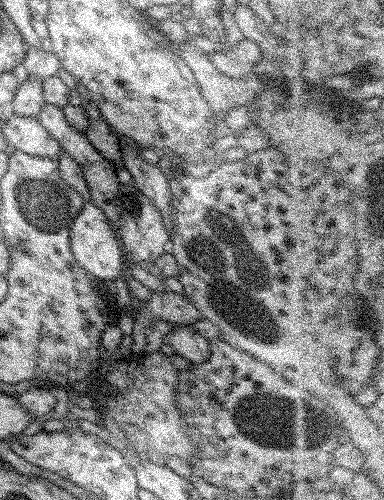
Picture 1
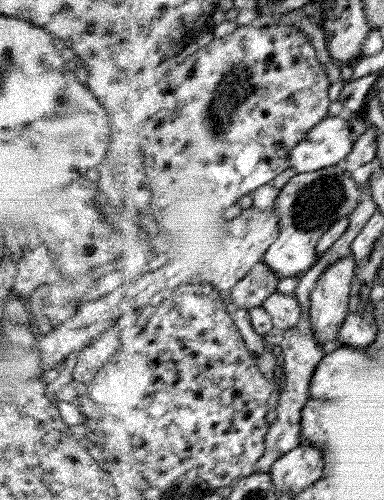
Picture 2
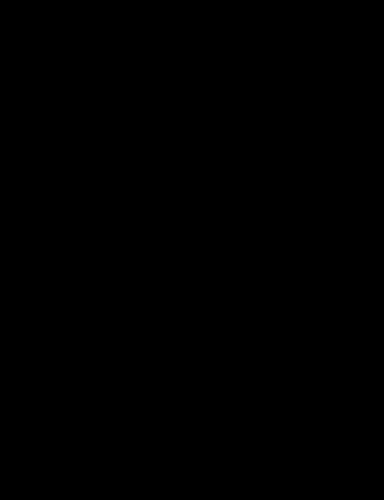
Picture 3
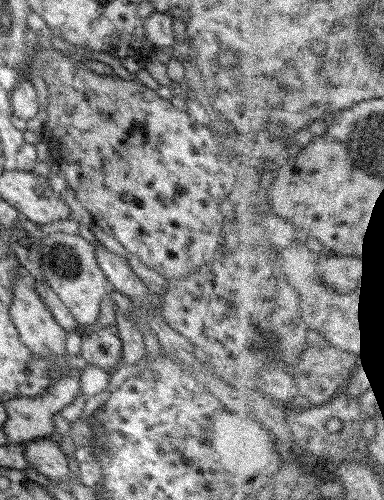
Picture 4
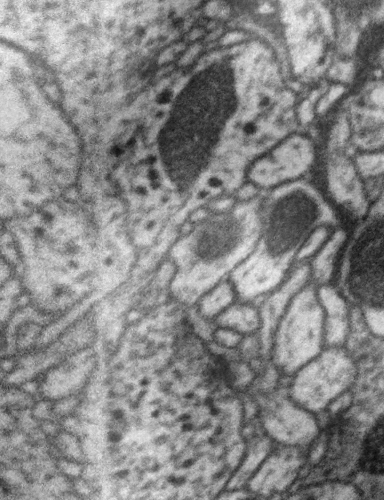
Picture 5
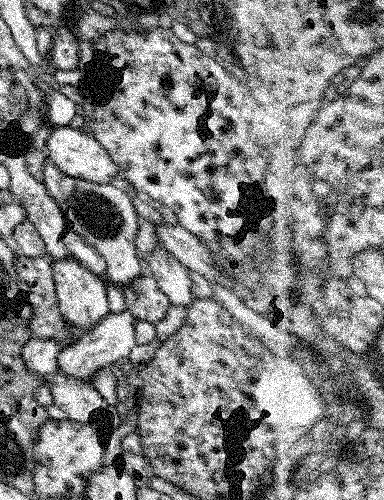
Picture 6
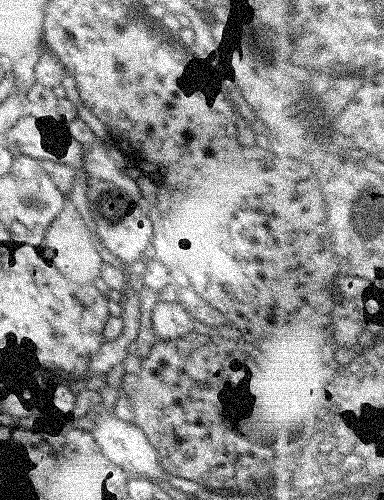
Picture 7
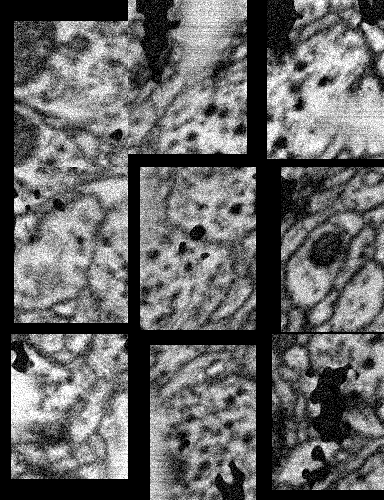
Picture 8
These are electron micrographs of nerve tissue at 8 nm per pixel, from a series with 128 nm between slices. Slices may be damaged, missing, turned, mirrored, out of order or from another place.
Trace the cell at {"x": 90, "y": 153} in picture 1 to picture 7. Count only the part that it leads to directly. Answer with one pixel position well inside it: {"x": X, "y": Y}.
{"x": 42, "y": 103}

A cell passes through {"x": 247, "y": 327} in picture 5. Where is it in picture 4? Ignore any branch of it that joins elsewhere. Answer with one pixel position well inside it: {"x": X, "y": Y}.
{"x": 28, "y": 419}

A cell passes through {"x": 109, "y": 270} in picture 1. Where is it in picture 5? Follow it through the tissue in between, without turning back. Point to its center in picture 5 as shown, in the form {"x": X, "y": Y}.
{"x": 298, "y": 339}

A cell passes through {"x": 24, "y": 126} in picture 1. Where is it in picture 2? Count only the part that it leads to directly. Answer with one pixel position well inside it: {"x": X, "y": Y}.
{"x": 327, "y": 143}

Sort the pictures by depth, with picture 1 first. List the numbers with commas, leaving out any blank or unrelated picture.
1, 7, 8, 4, 6, 2, 5

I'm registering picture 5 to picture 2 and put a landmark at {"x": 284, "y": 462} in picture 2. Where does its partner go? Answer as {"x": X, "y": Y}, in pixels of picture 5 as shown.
{"x": 261, "y": 476}

